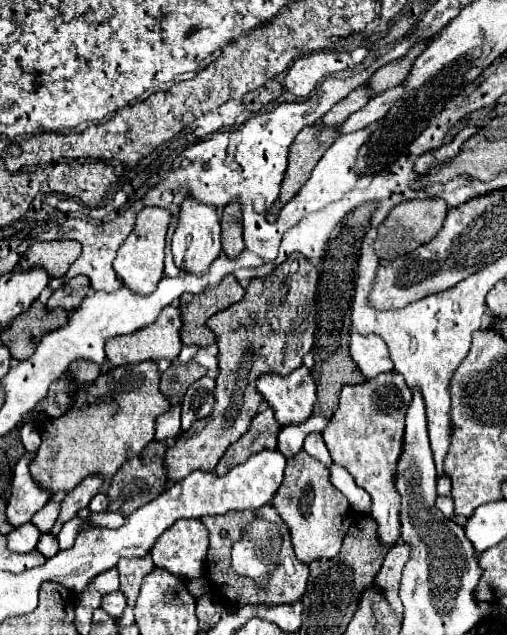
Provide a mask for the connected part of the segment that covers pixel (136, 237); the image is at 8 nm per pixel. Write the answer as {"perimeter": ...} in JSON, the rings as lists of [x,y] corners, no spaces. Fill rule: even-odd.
{"perimeter":[[[143,208],[137,214],[135,228],[117,250],[117,256],[113,260],[113,270],[117,272],[117,278],[121,278],[123,284],[137,294],[151,294],[157,288],[157,282],[163,278],[163,250],[165,250],[165,232],[169,220],[171,214],[163,208]]]}

